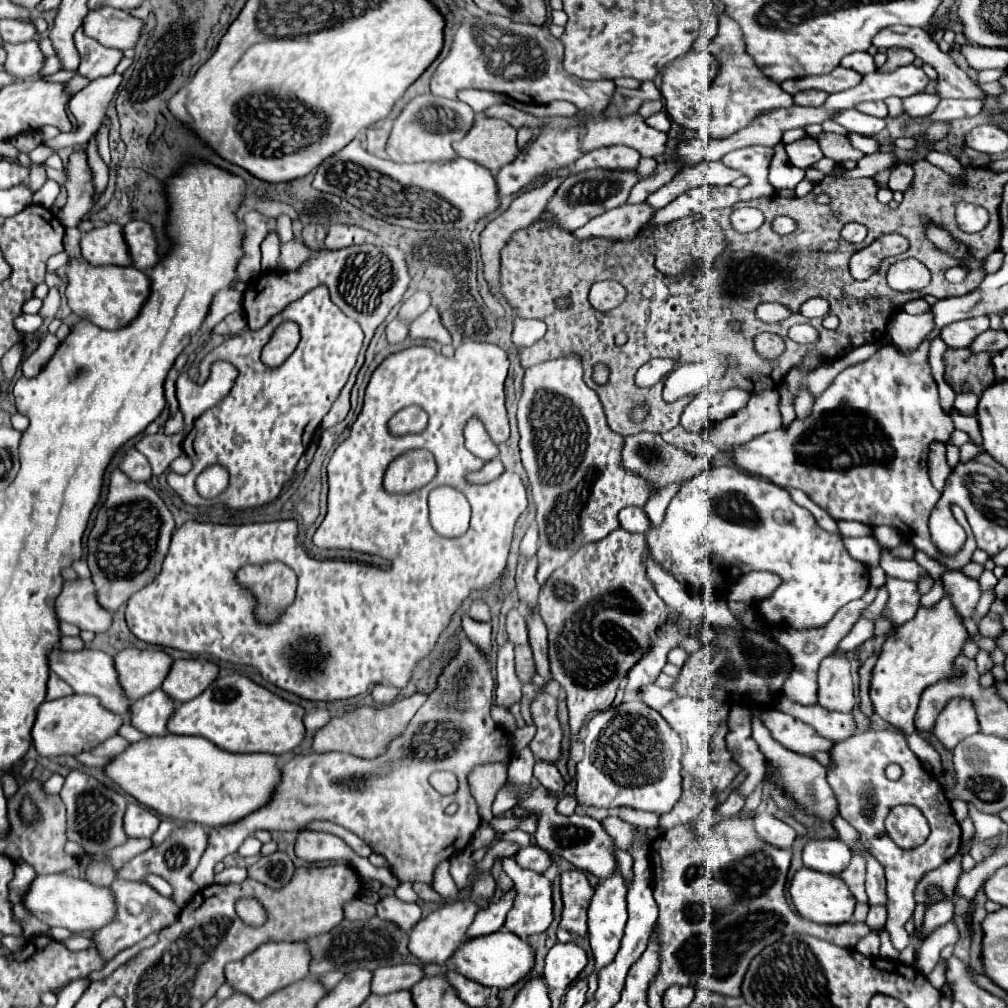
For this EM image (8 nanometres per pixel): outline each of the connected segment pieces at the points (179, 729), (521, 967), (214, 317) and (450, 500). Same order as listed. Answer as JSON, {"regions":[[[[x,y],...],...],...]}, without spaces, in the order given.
{"regions":[[[[232,673],[216,679],[202,695],[180,703],[168,721],[168,731],[176,735],[198,735],[230,753],[272,753],[294,751],[304,739],[304,709],[290,703],[252,679]]],[[[500,929],[498,933],[488,933],[486,937],[470,937],[454,951],[452,957],[454,969],[468,979],[474,979],[486,987],[506,989],[526,977],[534,965],[534,951],[526,941],[516,937],[514,933]]],[[[222,289],[214,295],[214,301],[210,305],[210,313],[206,315],[206,321],[202,329],[214,329],[226,315],[242,309],[242,293],[232,289]]],[[[438,487],[428,497],[430,523],[444,537],[460,537],[470,523],[470,505],[464,493],[450,487]]]]}

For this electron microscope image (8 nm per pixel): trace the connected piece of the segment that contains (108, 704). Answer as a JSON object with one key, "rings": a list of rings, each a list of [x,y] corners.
{"rings":[[[56,647],[50,653],[48,665],[50,665],[50,669],[58,677],[62,677],[68,685],[72,685],[74,693],[94,695],[94,697],[100,699],[102,707],[110,709],[112,713],[122,715],[124,721],[130,721],[130,705],[132,705],[132,701],[124,695],[124,691],[122,691],[122,687],[118,683],[118,673],[116,673],[116,667],[114,667],[114,657],[110,657],[104,651],[96,651],[96,649],[84,649],[84,651],[78,651],[78,653],[64,653],[60,647]]]}

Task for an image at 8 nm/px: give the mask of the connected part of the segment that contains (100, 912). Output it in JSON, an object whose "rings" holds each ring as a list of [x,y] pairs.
{"rings":[[[66,873],[38,875],[32,881],[28,893],[22,897],[22,901],[32,915],[42,919],[50,927],[64,927],[74,933],[98,931],[116,917],[116,899],[110,887],[98,887],[86,879],[70,877]]]}

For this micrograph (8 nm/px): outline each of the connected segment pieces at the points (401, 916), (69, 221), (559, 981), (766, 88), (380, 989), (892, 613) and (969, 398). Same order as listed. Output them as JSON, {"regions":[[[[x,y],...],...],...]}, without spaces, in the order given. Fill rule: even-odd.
{"regions":[[[[390,895],[390,897],[382,897],[378,903],[376,903],[376,915],[380,919],[386,919],[386,921],[392,921],[396,923],[398,927],[402,927],[404,931],[410,931],[420,919],[420,907],[416,903],[404,903],[404,901],[398,901],[398,897]]],[[[84,151],[72,153],[66,173],[68,173],[66,181],[68,203],[64,205],[60,219],[64,227],[76,227],[82,221],[82,217],[86,217],[88,211],[92,209],[92,191],[94,191]]],[[[556,943],[546,955],[544,981],[550,989],[564,991],[580,975],[586,963],[588,963],[586,951],[576,943]]],[[[726,13],[720,15],[720,29],[714,41],[708,45],[708,51],[718,57],[720,61],[720,73],[714,79],[710,87],[710,101],[712,101],[712,119],[710,119],[710,131],[712,137],[724,139],[746,125],[754,121],[760,113],[766,113],[770,109],[790,107],[792,97],[780,89],[774,81],[770,81],[754,63],[752,57],[746,53],[746,45],[742,41],[742,35],[738,31],[738,23],[730,19]]],[[[394,965],[394,967],[378,967],[372,979],[372,993],[386,995],[402,989],[410,989],[424,977],[420,965]]],[[[888,577],[886,589],[890,593],[888,605],[886,605],[886,615],[894,621],[894,625],[902,625],[902,623],[910,621],[920,607],[918,583]]],[[[962,393],[956,397],[954,407],[958,411],[962,411],[964,415],[976,415],[976,407],[978,407],[978,395],[974,393]]]]}

